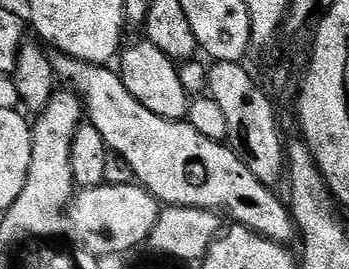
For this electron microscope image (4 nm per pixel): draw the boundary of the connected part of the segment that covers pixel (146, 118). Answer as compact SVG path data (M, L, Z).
M61 54L51 59L57 81L80 97L87 123L96 127L111 151L130 162L133 177L161 205L194 206L228 215L232 222L275 244L287 245L288 240L297 239L298 229L289 205L285 201L283 204L269 185L258 182L227 143L198 134L187 122L167 120L146 110L126 90L123 75L111 72L111 67Z

